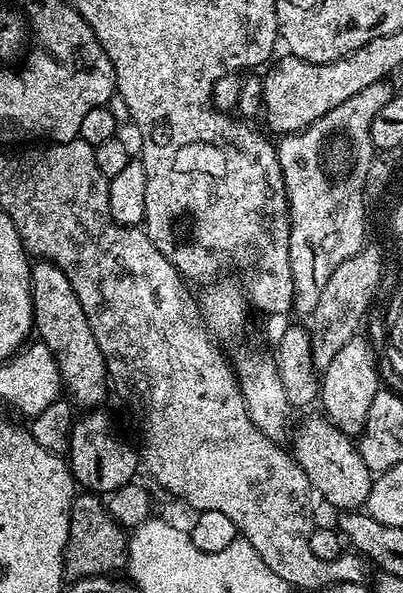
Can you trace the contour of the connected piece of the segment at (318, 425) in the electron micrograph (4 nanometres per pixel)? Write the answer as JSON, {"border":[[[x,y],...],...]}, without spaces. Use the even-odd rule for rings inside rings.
{"border":[[[319,417],[295,427],[294,441],[290,446],[291,453],[302,472],[306,472],[313,491],[319,497],[321,494],[336,512],[359,511],[368,501],[374,475],[366,468],[357,443],[349,435],[341,432],[327,417]]]}

